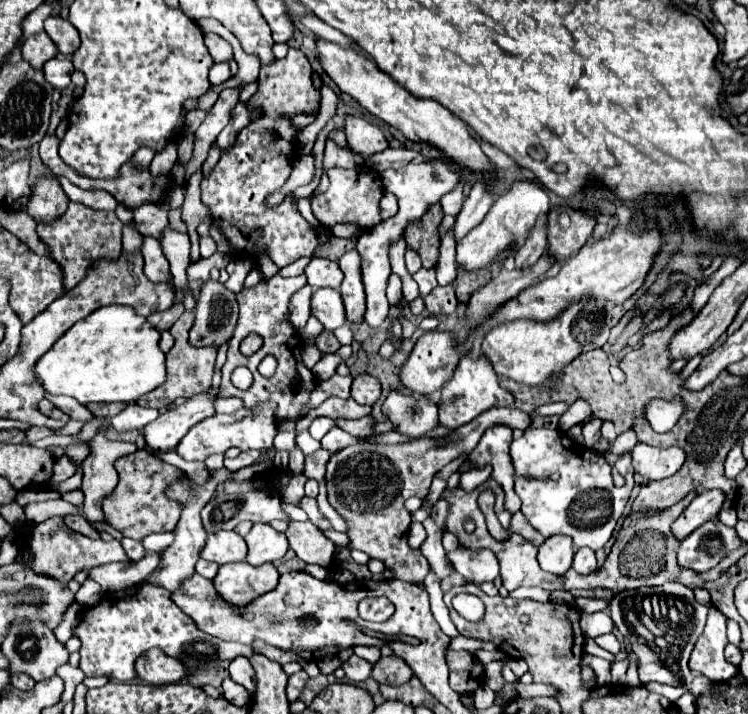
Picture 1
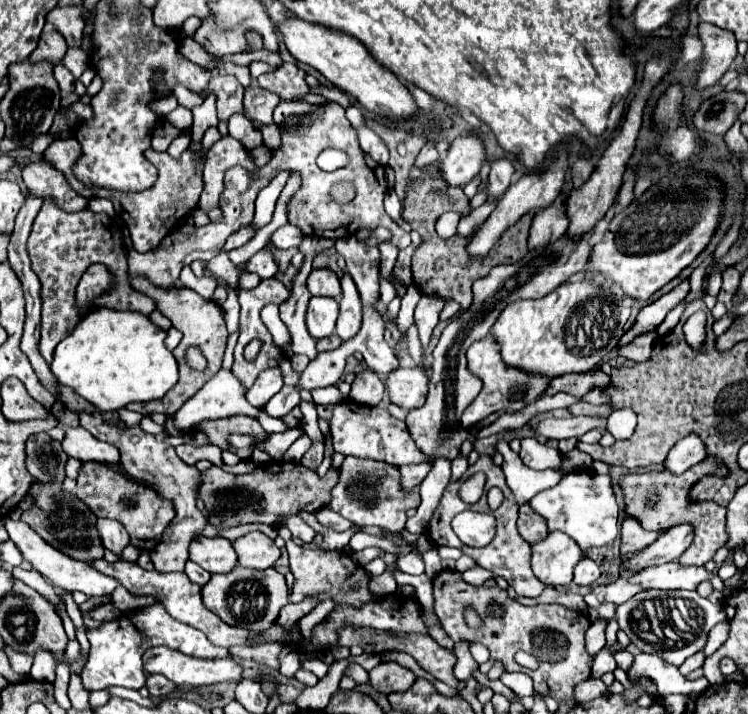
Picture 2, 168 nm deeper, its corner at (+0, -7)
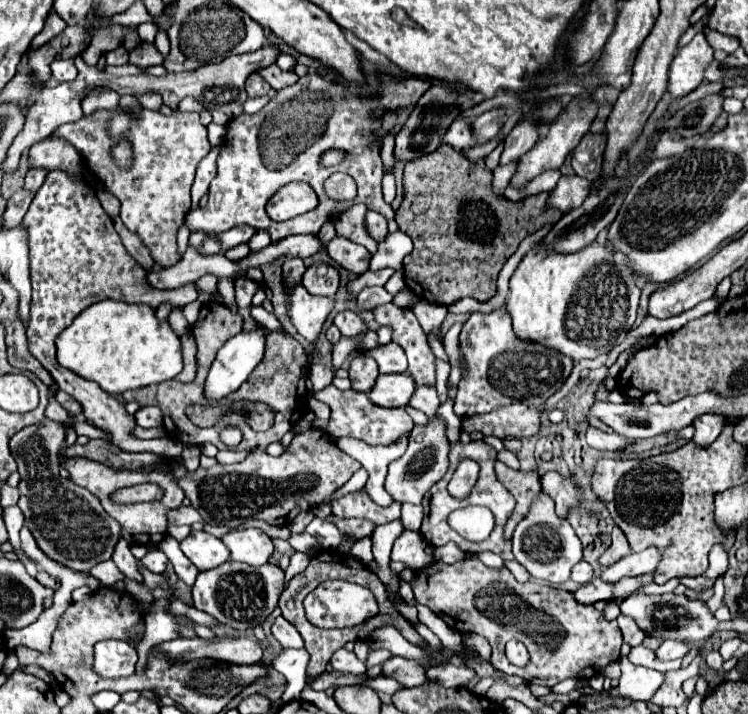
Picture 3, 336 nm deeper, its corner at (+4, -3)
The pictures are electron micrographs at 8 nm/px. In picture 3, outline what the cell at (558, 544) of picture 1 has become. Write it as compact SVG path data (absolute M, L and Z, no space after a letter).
M537 493L529 507L529 513L519 521L513 533L513 555L515 559L537 579L553 585L569 579L571 567L583 559L583 547L579 537L567 519L555 513L555 503L547 493Z

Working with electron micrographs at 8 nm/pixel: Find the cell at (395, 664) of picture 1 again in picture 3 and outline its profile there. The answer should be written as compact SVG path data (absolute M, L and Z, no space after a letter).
M391 657L383 663L383 675L397 679L405 687L417 687L427 681L425 667L419 661L411 661L405 657Z

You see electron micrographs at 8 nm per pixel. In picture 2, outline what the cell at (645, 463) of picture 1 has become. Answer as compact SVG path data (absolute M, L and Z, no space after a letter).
M689 435L685 439L681 439L667 455L663 467L673 473L673 475L681 475L685 473L689 467L693 467L695 463L705 459L705 445L701 445L701 441L697 439L697 435Z

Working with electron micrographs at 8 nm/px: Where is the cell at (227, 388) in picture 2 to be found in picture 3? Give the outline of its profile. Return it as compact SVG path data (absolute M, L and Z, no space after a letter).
M257 323L253 331L241 331L235 337L231 337L221 347L217 359L211 365L205 383L205 395L209 399L221 399L233 393L235 387L245 383L253 367L257 367L263 351L265 351L265 333L261 323Z

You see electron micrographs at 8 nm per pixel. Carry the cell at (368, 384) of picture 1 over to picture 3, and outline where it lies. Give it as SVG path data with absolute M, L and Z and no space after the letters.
M363 353L355 355L349 367L349 379L353 389L357 391L369 391L377 379L379 371L377 371L377 363L371 357L365 357Z

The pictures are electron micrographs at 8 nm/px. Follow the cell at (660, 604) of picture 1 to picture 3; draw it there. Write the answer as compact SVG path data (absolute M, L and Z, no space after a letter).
M629 595L621 603L621 613L633 617L649 637L663 637L675 641L703 641L719 629L729 629L729 623L717 621L703 601L691 601L685 595Z

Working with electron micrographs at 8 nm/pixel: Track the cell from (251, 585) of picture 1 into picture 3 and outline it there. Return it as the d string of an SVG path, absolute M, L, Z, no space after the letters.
M225 561L223 565L201 571L193 585L193 603L199 611L209 613L219 623L225 623L237 631L247 631L259 627L267 615L277 607L279 595L283 591L283 569L279 565L265 563L261 567Z

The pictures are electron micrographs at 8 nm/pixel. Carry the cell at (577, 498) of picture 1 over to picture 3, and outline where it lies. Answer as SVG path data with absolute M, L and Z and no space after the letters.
M548 472L540 480L543 491L555 501L557 513L561 517L567 517L567 509L577 505L579 491L575 487L573 479L563 479L557 472Z

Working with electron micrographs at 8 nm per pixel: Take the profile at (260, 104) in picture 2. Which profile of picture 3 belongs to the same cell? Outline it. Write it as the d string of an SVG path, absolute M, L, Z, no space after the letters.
M253 73L253 75L247 79L247 93L249 93L249 97L267 95L269 89L271 89L269 83L267 83L259 73Z

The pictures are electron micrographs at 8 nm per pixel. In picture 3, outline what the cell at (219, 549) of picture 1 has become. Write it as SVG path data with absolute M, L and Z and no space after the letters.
M205 531L189 533L181 541L181 551L199 567L199 571L213 569L229 559L229 549L223 545L223 541Z

